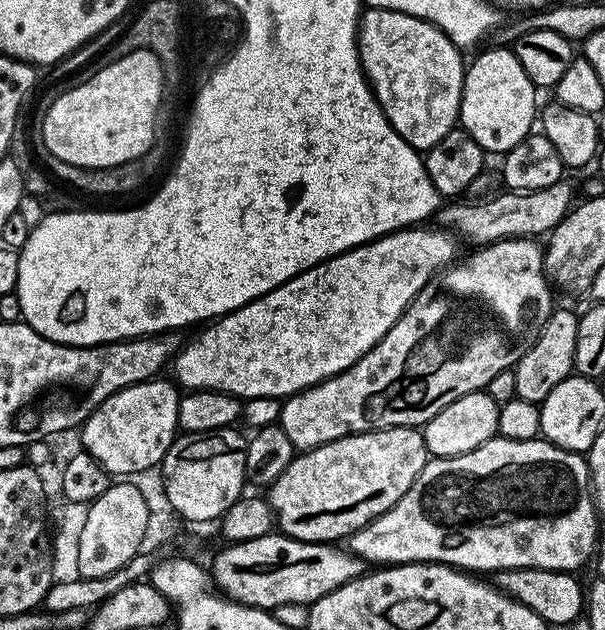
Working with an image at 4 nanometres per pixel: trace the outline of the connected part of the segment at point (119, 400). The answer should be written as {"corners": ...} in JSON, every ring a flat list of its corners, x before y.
{"corners":[[155,378,122,388,97,405,81,425,81,447,114,478,134,478,137,472,157,469,172,446,178,426,180,392,169,379]]}

